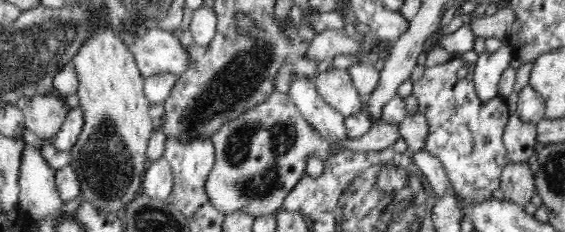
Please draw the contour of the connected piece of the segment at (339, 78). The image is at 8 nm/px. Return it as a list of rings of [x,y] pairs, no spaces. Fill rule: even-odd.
[[[347,69],[320,72],[314,82],[322,99],[344,117],[357,114],[362,109],[360,94],[356,91]]]

